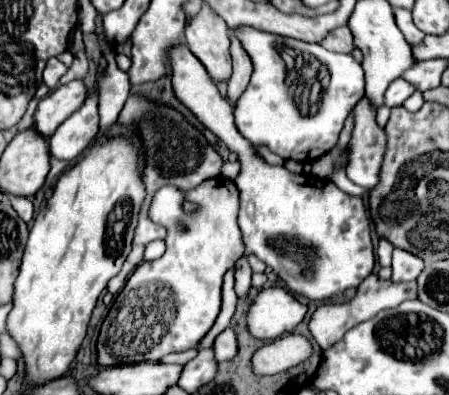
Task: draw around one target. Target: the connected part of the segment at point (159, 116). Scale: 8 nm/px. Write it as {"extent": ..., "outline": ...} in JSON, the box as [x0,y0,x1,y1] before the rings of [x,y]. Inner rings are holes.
{"extent":[118,96,222,204],"outline":[[[130,96],[128,102],[124,104],[120,118],[118,118],[120,126],[132,126],[136,124],[144,146],[146,146],[146,168],[144,168],[144,184],[146,184],[146,202],[150,204],[154,192],[166,184],[174,184],[182,190],[190,190],[196,188],[198,184],[202,184],[208,178],[220,176],[220,168],[222,168],[222,158],[218,156],[218,152],[204,140],[204,136],[186,122],[186,118],[168,108],[168,106],[158,106],[154,102],[148,102],[140,96]]]}

